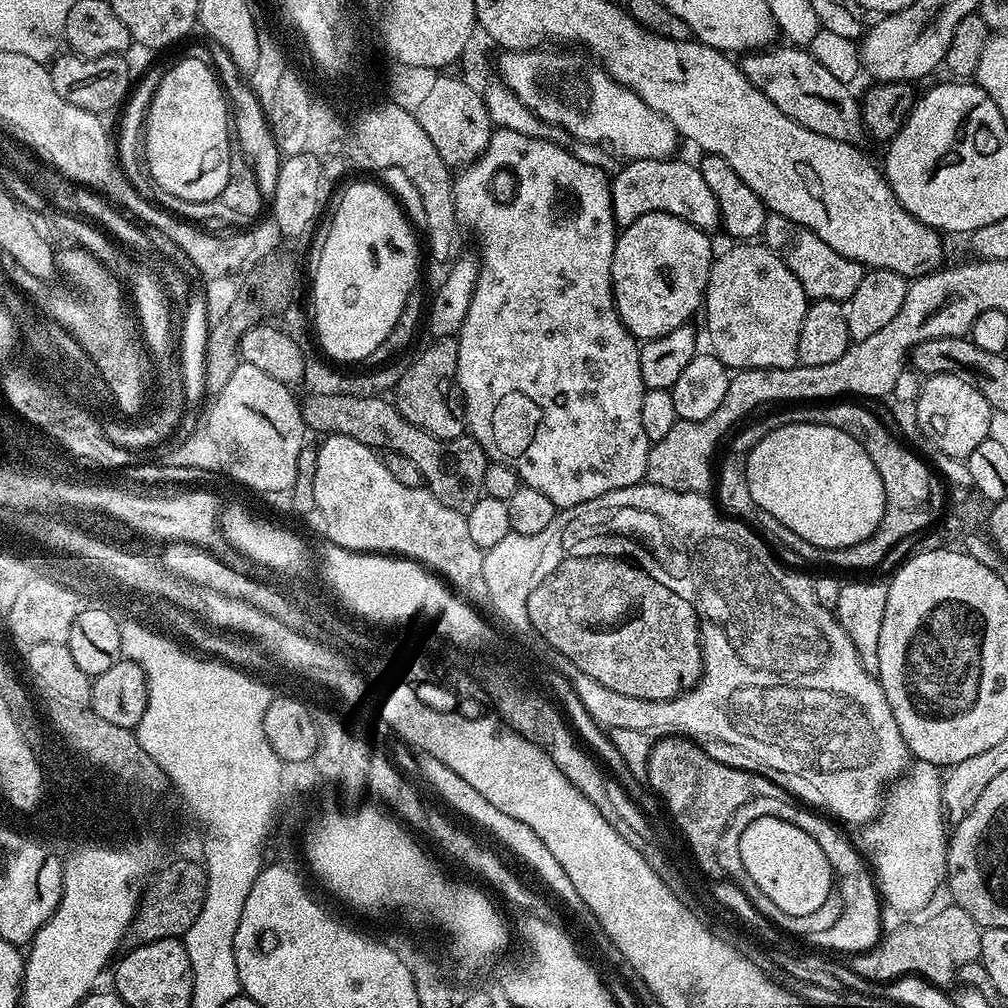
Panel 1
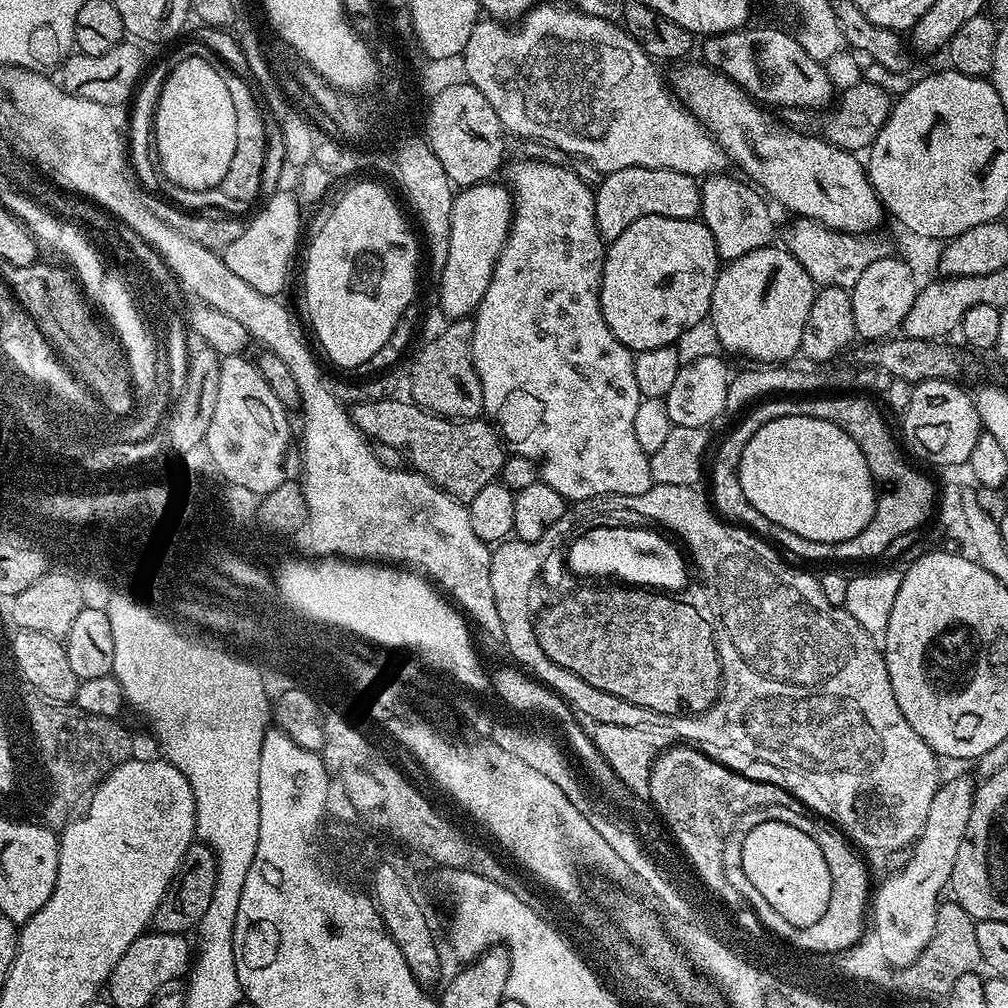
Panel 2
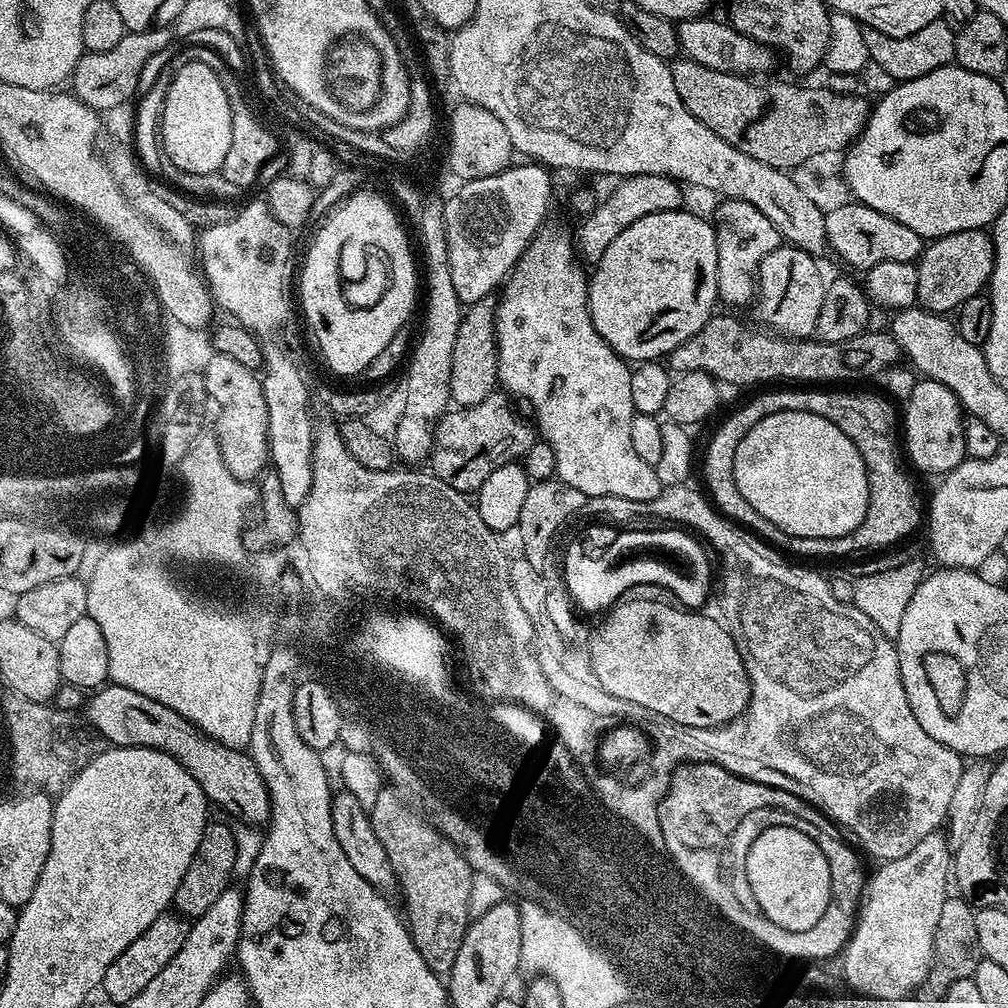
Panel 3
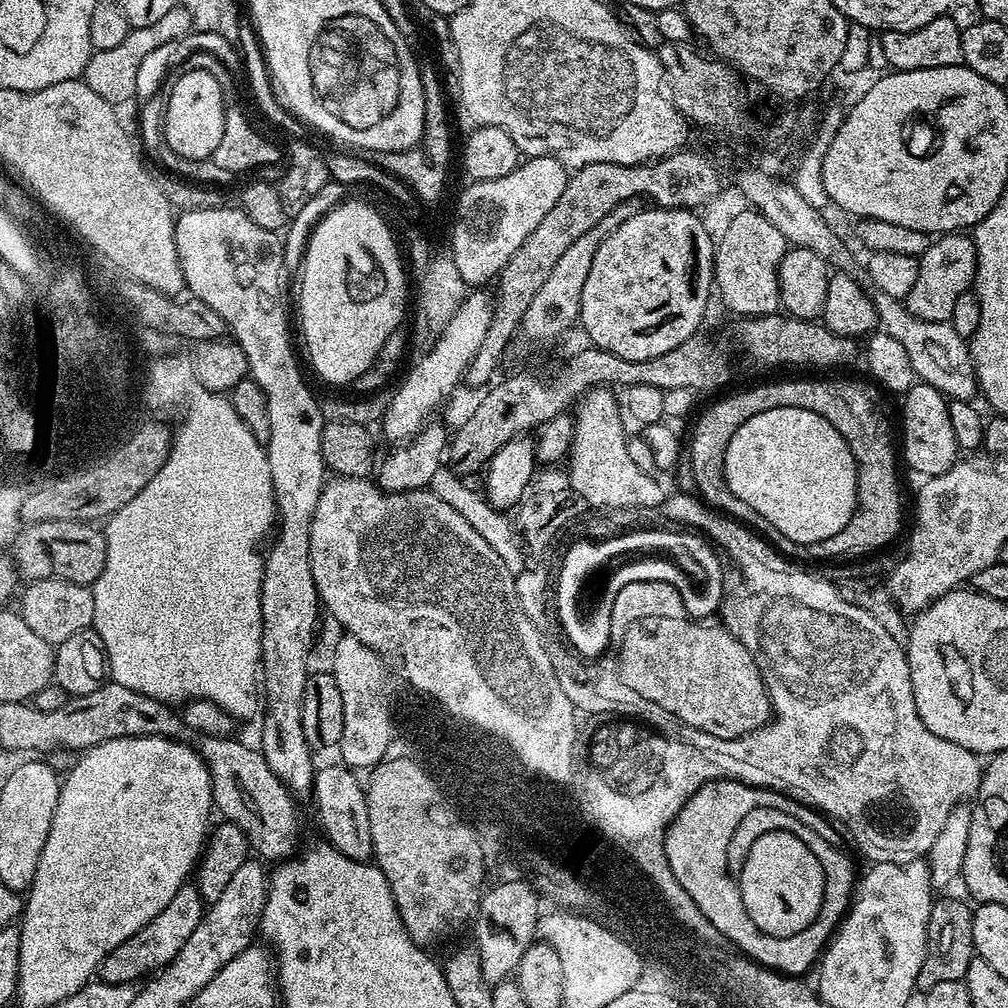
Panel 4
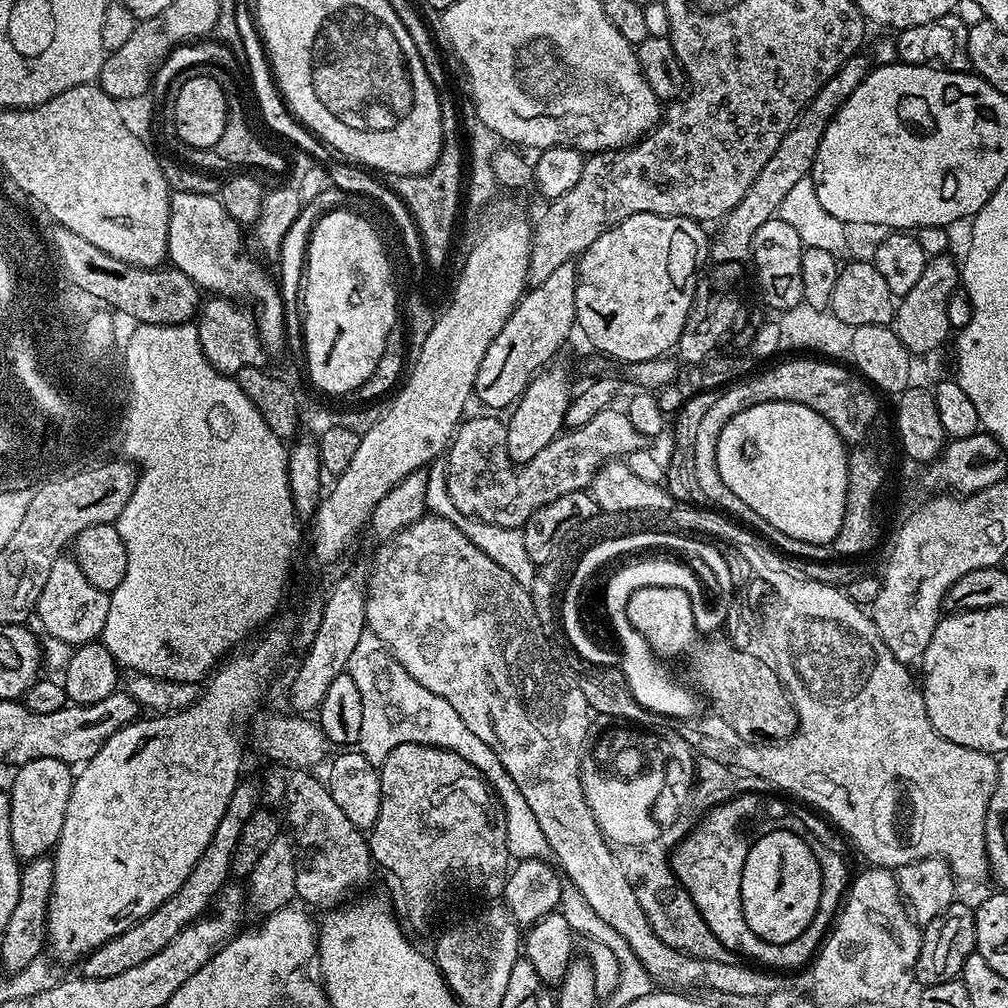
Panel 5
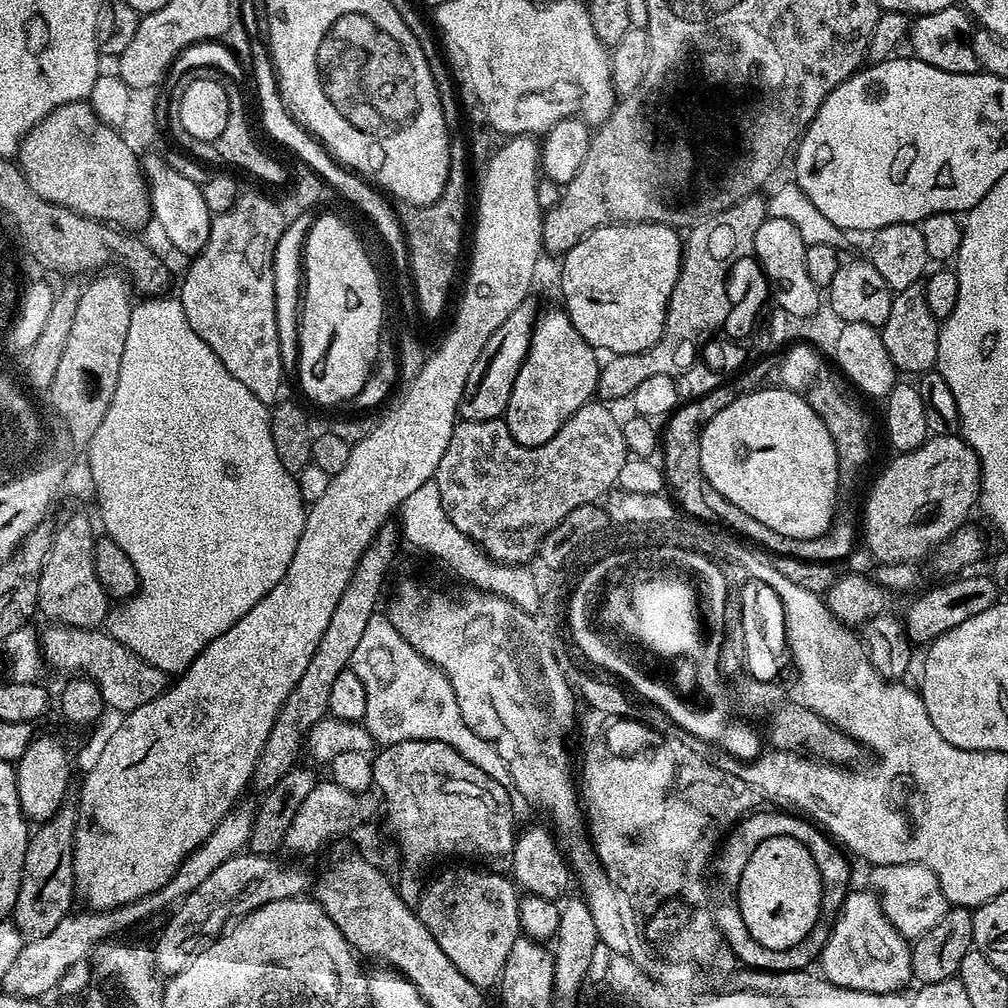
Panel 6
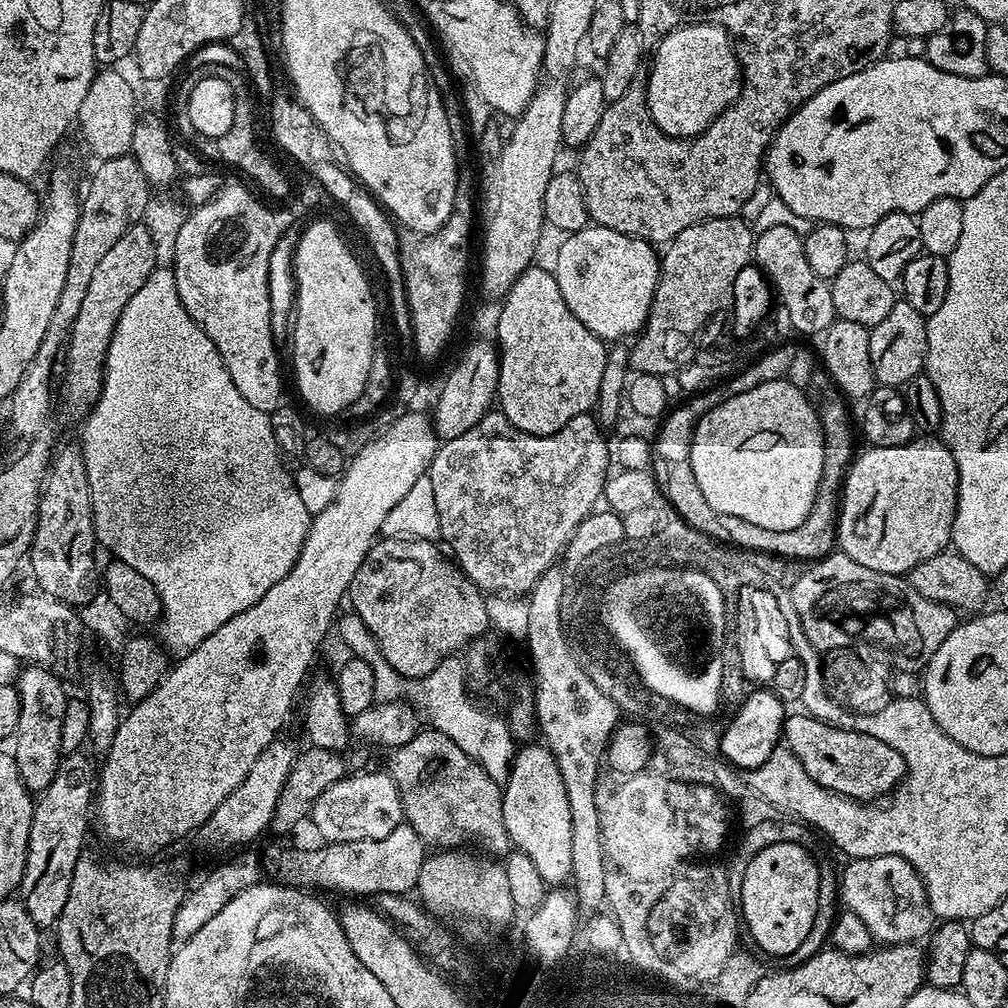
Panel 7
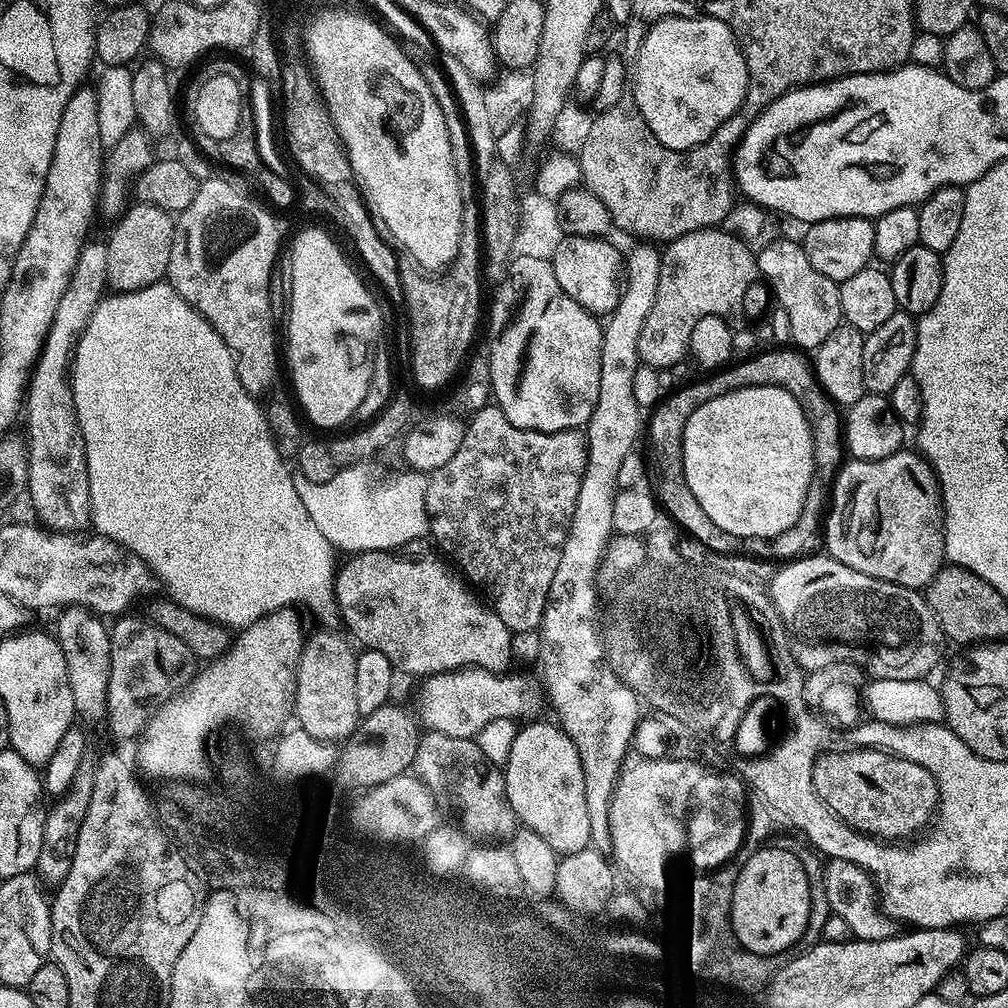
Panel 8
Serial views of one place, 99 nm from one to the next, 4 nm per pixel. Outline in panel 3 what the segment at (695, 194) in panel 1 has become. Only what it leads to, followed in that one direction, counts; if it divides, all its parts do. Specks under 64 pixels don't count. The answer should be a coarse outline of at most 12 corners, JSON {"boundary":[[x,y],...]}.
{"boundary":[[671,176],[617,179],[575,229],[579,259],[646,214],[679,212],[685,189]]}

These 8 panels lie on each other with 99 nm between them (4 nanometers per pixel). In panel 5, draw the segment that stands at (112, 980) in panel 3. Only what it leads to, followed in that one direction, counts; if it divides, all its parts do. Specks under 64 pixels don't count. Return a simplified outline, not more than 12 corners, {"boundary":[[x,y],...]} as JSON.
{"boundary":[[241,779],[194,870],[158,910],[98,946],[83,979],[154,958],[213,907],[258,792]]}

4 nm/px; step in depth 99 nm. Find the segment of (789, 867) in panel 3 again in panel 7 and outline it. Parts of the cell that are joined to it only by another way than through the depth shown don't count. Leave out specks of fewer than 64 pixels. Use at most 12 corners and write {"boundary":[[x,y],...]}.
{"boundary":[[794,841],[754,855],[738,912],[779,958],[817,927],[821,865]]}

